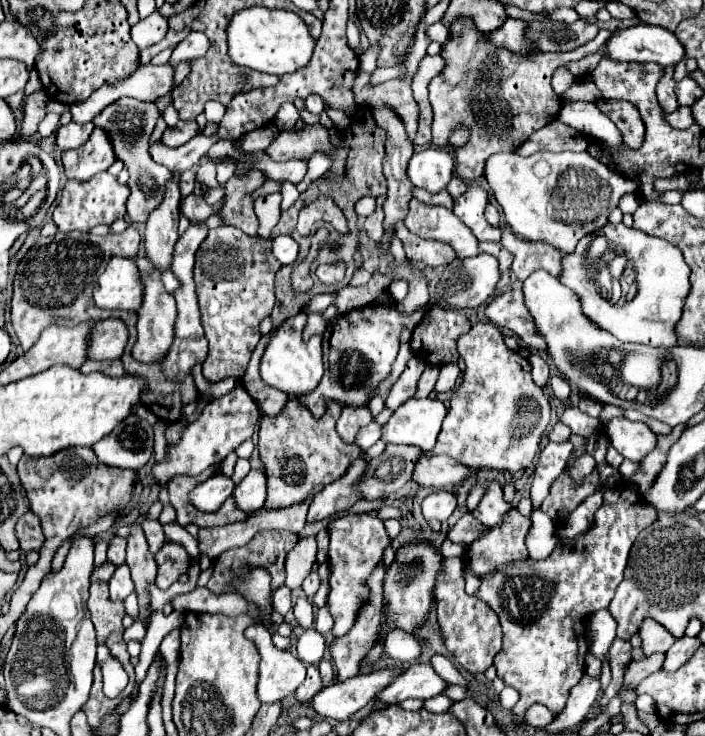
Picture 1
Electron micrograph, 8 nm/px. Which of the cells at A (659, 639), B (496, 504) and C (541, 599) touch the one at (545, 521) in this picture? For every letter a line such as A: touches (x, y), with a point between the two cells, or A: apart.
A: apart
B: apart
C: touches (546, 555)

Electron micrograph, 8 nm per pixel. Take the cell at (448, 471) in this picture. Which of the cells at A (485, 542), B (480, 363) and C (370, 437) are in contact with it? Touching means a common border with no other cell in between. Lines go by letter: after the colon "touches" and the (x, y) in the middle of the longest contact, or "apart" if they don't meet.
A: apart
B: touches (452, 458)
C: apart

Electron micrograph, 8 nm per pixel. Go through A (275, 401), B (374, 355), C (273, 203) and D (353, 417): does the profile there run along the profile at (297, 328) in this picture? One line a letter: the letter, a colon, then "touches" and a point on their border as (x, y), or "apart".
A: touches (260, 375)
B: touches (323, 369)
C: apart
D: apart

